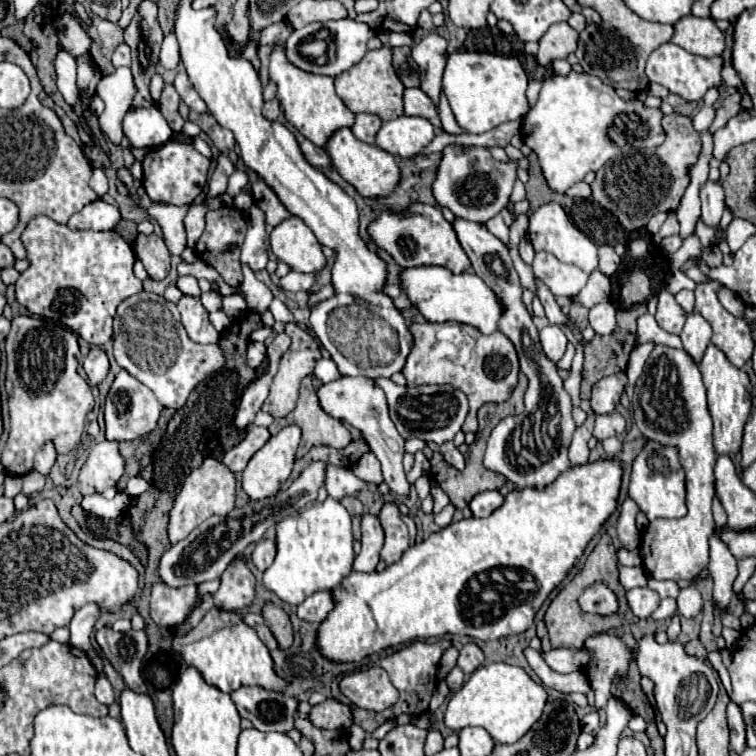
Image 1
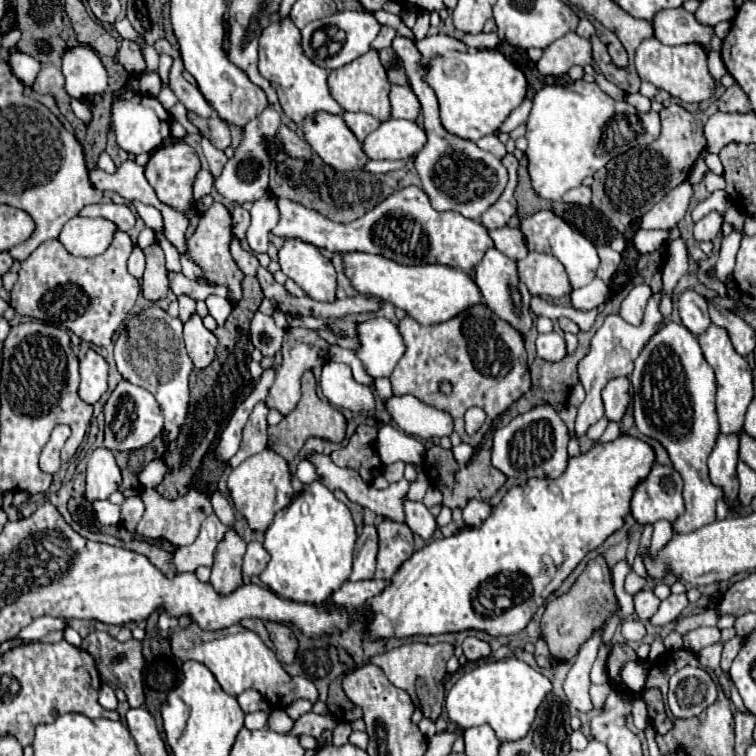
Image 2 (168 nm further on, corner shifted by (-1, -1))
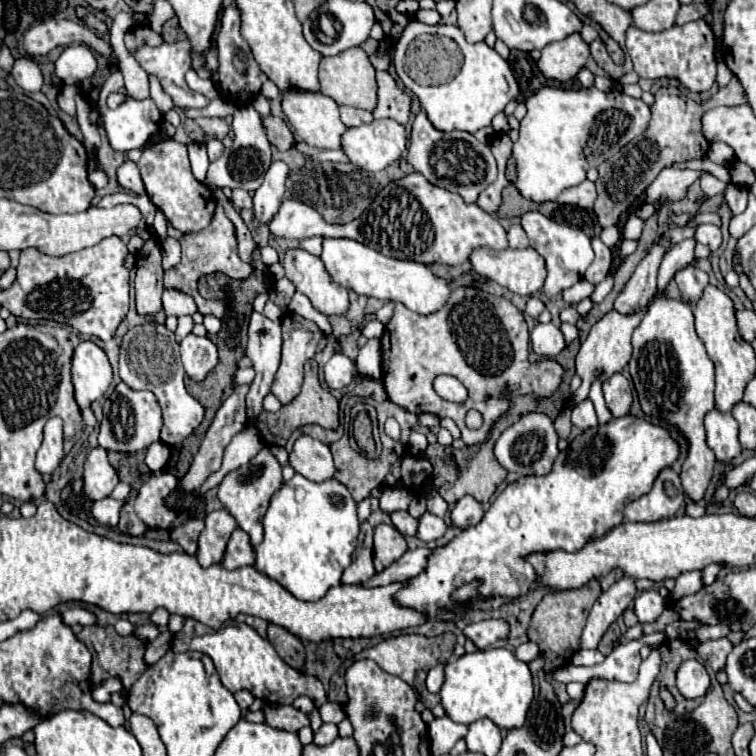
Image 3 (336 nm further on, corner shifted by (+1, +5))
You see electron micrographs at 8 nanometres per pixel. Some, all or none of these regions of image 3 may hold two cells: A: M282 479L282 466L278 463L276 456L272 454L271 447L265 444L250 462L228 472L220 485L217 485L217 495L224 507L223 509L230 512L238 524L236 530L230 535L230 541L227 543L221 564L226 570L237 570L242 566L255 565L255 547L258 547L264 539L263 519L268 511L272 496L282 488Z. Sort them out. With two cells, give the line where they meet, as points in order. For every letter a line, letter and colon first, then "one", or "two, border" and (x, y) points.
A: two, border (238, 527), (247, 533), (249, 541), (255, 546)

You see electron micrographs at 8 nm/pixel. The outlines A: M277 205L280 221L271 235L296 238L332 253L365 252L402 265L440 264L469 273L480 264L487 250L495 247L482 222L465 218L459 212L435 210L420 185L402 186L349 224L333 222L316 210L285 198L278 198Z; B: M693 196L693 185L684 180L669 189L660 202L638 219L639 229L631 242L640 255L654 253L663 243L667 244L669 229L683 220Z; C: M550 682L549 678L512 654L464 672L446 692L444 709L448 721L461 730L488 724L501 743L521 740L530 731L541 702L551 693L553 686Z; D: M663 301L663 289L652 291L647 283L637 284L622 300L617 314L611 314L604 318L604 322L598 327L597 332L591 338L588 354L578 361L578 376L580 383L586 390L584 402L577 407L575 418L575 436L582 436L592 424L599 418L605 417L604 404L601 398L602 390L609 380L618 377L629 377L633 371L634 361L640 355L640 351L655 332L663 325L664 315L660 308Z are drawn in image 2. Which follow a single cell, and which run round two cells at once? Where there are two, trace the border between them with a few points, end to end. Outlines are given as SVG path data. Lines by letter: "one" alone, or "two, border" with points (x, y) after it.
A: one
B: two, border (639, 229), (663, 229), (668, 231)
C: one
D: two, border (654, 292), (648, 298), (638, 323), (632, 324), (617, 314)

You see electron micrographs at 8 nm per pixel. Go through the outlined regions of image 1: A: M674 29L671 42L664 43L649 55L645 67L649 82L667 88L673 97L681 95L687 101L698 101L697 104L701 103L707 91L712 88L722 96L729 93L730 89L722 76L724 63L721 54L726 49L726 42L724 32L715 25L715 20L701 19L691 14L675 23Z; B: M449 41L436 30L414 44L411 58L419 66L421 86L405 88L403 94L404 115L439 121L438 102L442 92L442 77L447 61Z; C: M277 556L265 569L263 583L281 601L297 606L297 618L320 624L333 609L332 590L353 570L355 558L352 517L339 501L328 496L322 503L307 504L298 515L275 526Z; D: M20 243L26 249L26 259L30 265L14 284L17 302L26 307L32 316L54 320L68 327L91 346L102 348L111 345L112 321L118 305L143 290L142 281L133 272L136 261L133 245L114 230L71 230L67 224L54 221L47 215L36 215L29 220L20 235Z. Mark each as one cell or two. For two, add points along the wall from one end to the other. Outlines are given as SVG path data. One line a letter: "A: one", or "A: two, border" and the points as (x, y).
A: two, border (671, 42), (701, 56), (720, 56)
B: two, border (419, 88), (428, 95), (437, 104)
C: two, border (331, 591), (320, 590), (308, 595), (296, 605)
D: one

